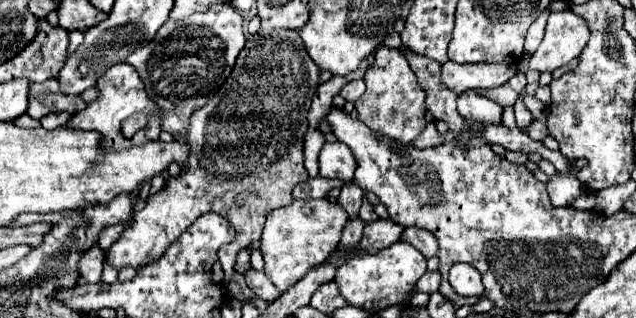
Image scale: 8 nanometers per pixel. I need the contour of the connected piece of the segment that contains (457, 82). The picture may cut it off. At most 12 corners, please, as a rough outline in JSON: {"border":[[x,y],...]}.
{"border":[[517,65],[441,67],[443,83],[455,93],[501,87]]}

